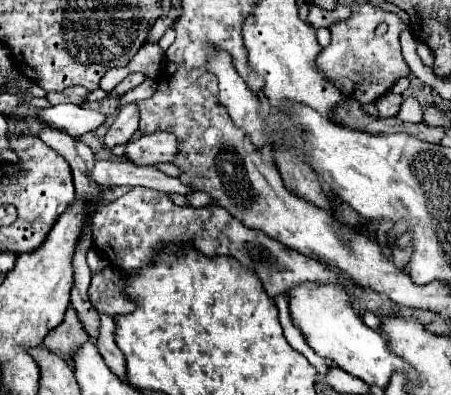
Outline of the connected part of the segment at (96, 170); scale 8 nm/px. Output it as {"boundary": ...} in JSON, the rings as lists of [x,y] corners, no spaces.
{"boundary":[[[94,161],[90,177],[100,189],[114,187],[114,185],[142,185],[148,189],[164,191],[164,193],[180,193],[186,195],[192,191],[190,187],[182,185],[180,179],[168,177],[154,167],[138,167],[130,161]]]}

